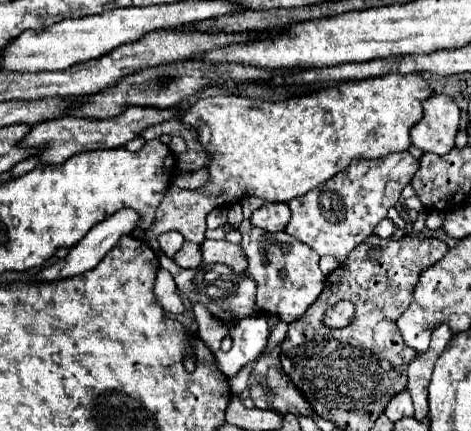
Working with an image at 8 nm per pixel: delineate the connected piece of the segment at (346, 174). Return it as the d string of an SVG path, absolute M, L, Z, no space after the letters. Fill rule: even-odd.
M409 151L391 153L379 159L355 159L327 183L287 203L293 215L285 233L307 243L319 255L335 255L339 263L343 263L349 251L363 243L377 223L387 217L387 211L397 205L403 187L411 183L417 169L419 161Z

